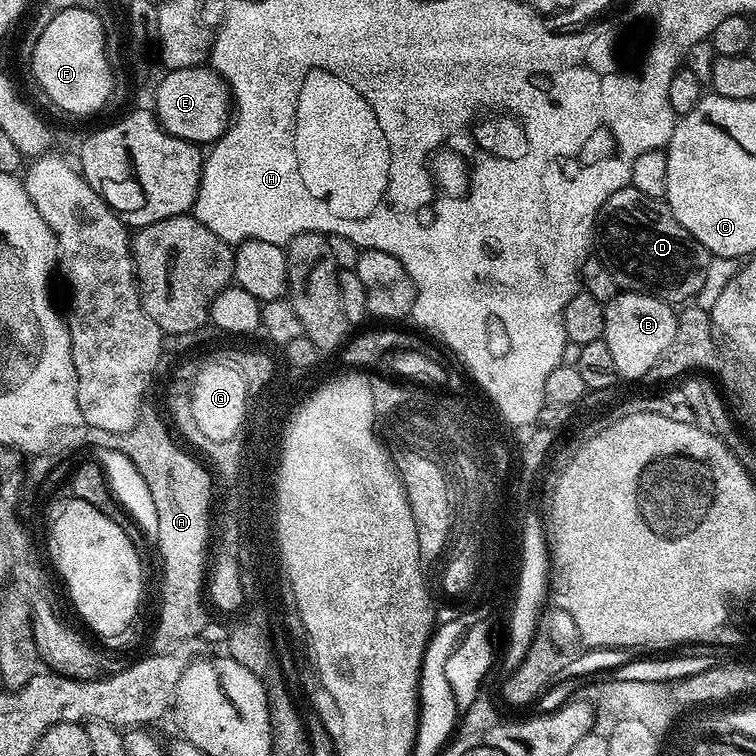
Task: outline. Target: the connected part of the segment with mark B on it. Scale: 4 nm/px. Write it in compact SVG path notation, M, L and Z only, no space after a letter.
M617 291L614 299L604 306L606 330L603 340L610 346L617 377L640 380L663 356L672 350L674 334L678 330L678 312L673 305L641 292Z

